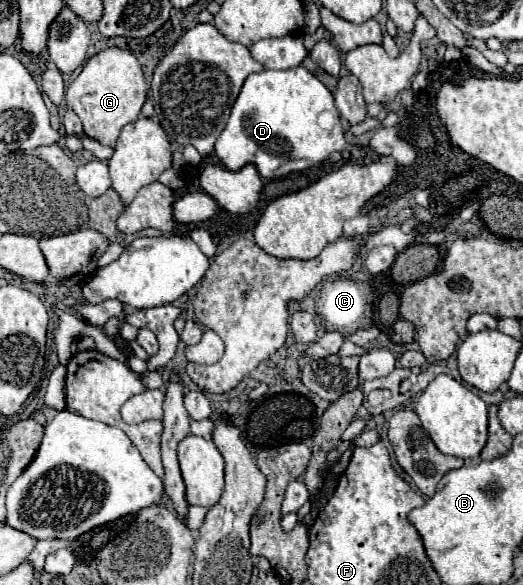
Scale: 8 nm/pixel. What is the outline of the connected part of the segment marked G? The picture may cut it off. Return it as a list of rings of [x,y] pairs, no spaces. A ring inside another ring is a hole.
[[[108,48],[94,54],[72,80],[66,90],[66,106],[82,120],[86,136],[98,140],[104,146],[114,148],[120,130],[140,116],[146,100],[148,82],[142,74],[140,62],[122,48]]]

